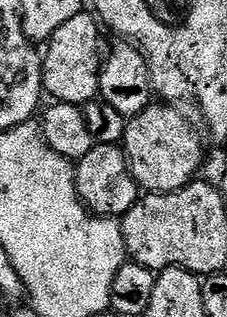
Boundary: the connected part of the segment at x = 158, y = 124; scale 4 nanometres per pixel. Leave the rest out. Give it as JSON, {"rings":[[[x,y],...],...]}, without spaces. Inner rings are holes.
{"rings":[[[149,105],[126,123],[121,143],[138,187],[151,194],[177,192],[185,188],[198,175],[203,160],[203,146],[198,136],[191,134],[188,122],[173,109],[176,107],[158,105]]]}

